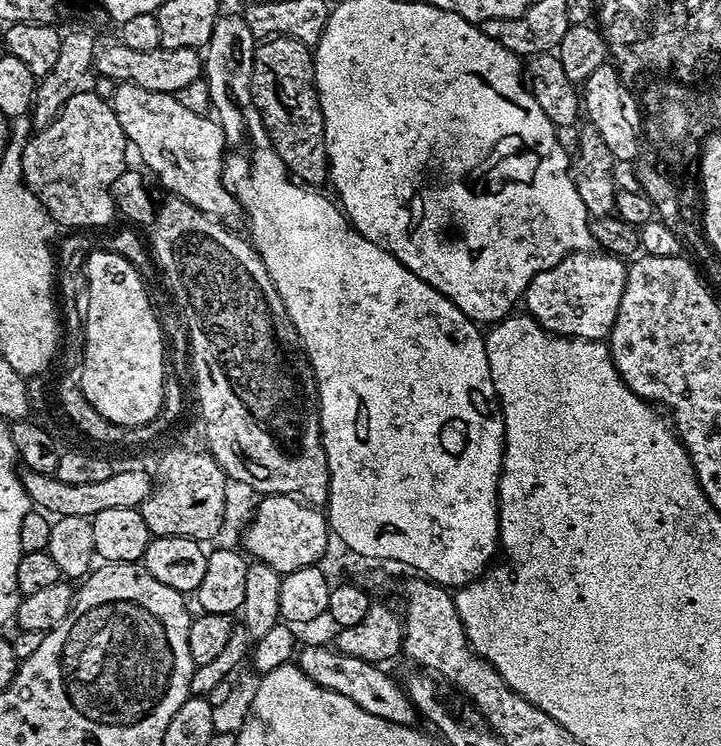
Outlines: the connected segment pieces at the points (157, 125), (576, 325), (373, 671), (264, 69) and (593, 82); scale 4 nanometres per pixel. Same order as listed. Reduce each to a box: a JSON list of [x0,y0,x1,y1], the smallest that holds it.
[[110,82,242,222],[522,250,628,341],[298,644,418,724],[252,36,329,186],[582,62,642,161]]

